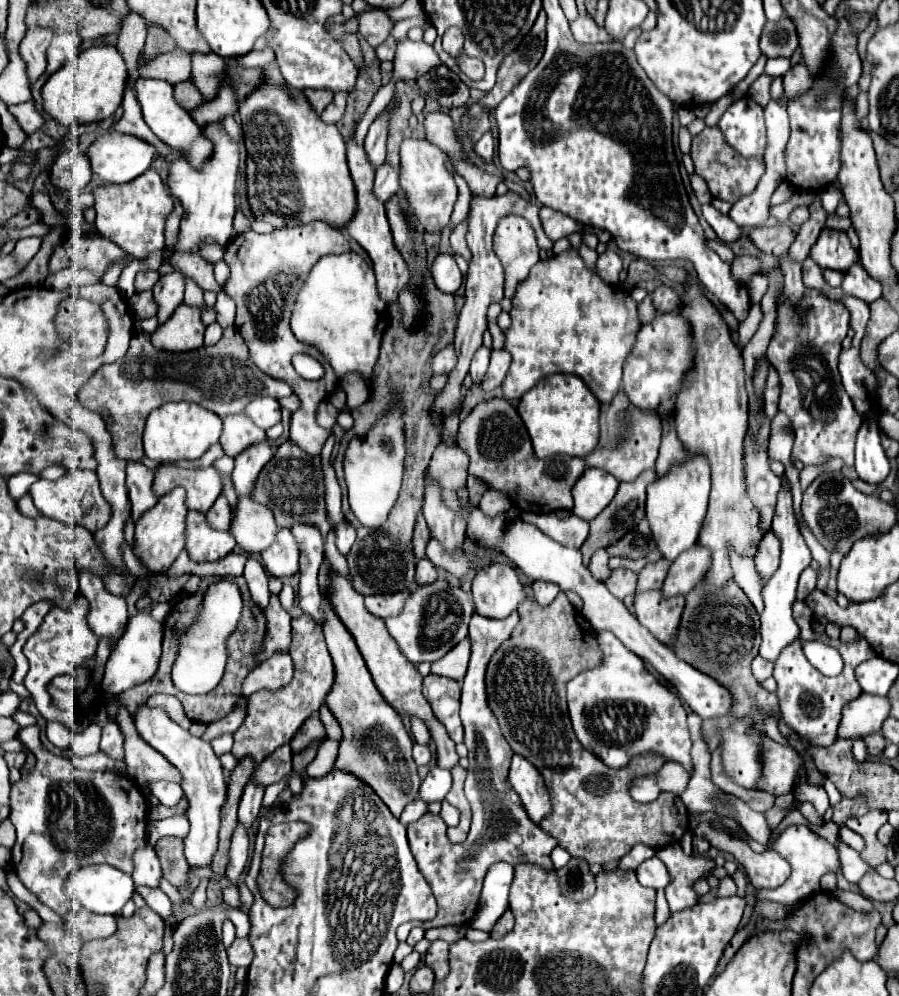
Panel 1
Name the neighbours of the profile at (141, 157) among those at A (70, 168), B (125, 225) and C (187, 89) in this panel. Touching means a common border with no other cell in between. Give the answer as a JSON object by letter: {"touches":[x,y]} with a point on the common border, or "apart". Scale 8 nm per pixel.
{"A":{"touches":[90,164]},"B":{"touches":[128,181]},"C":"apart"}

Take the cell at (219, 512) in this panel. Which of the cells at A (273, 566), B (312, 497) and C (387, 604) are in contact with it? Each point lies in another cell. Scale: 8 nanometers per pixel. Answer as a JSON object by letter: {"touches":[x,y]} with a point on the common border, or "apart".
{"A":"apart","B":"apart","C":"apart"}

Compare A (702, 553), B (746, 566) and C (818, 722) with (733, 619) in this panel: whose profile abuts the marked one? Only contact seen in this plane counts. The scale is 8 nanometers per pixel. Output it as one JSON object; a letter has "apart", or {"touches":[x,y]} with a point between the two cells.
{"A":{"touches":[694,587]},"B":{"touches":[746,596]},"C":{"touches":[777,700]}}

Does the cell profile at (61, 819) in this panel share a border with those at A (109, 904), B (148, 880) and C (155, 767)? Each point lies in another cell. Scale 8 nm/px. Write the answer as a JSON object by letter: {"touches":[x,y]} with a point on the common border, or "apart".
{"A":{"touches":[93,863]},"B":{"touches":[134,855]},"C":{"touches":[134,780]}}

